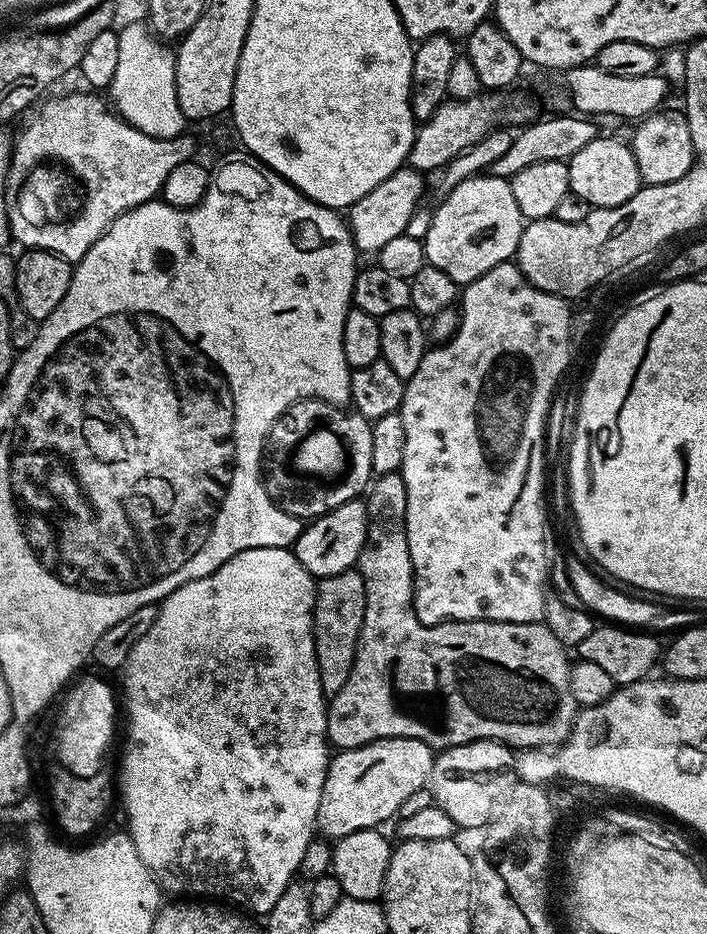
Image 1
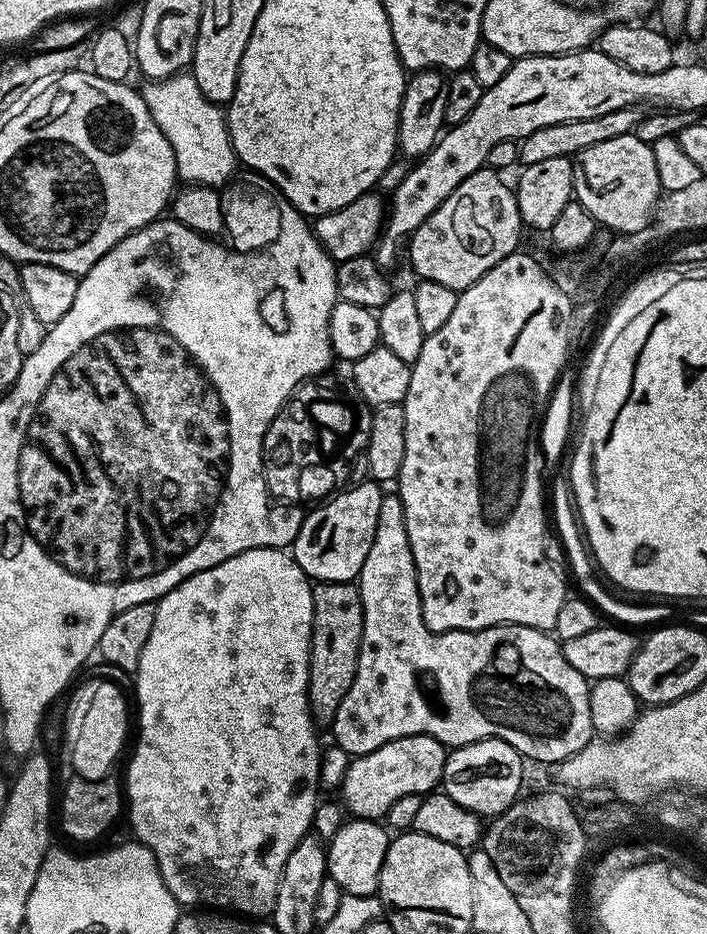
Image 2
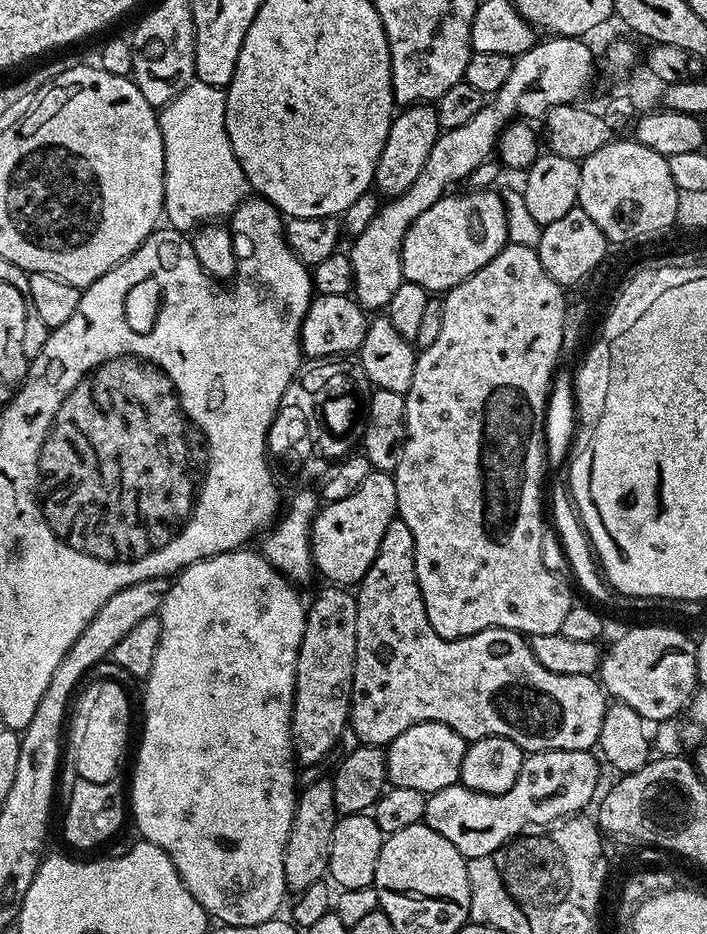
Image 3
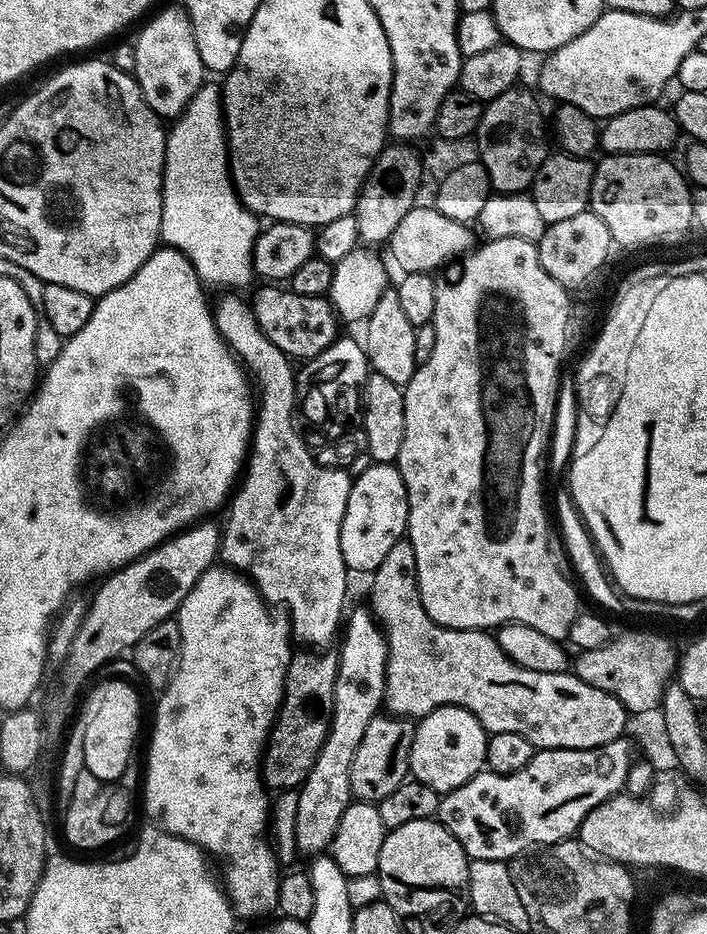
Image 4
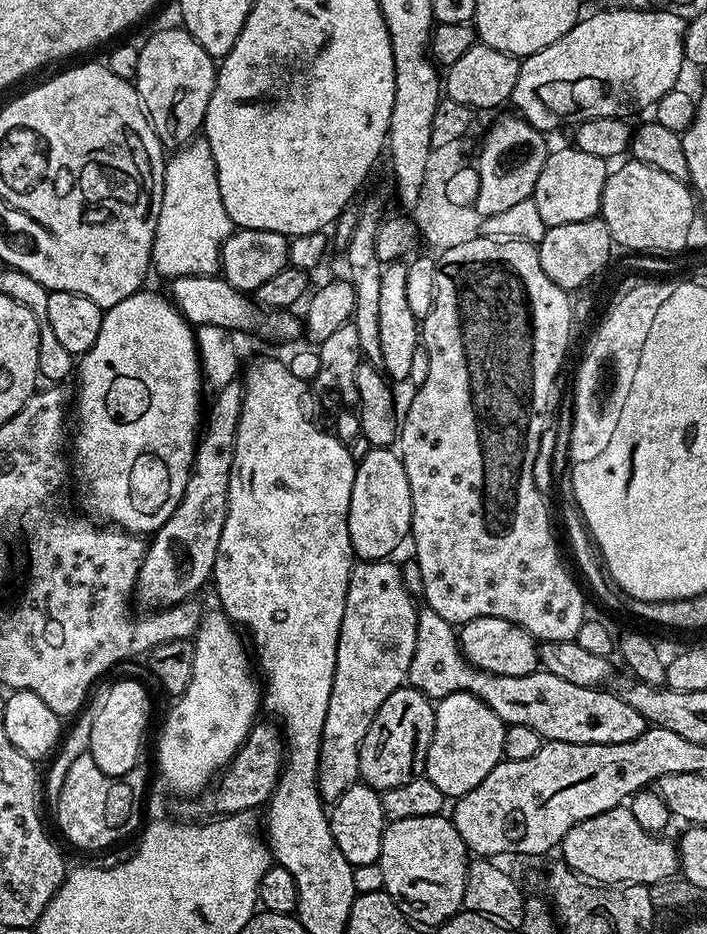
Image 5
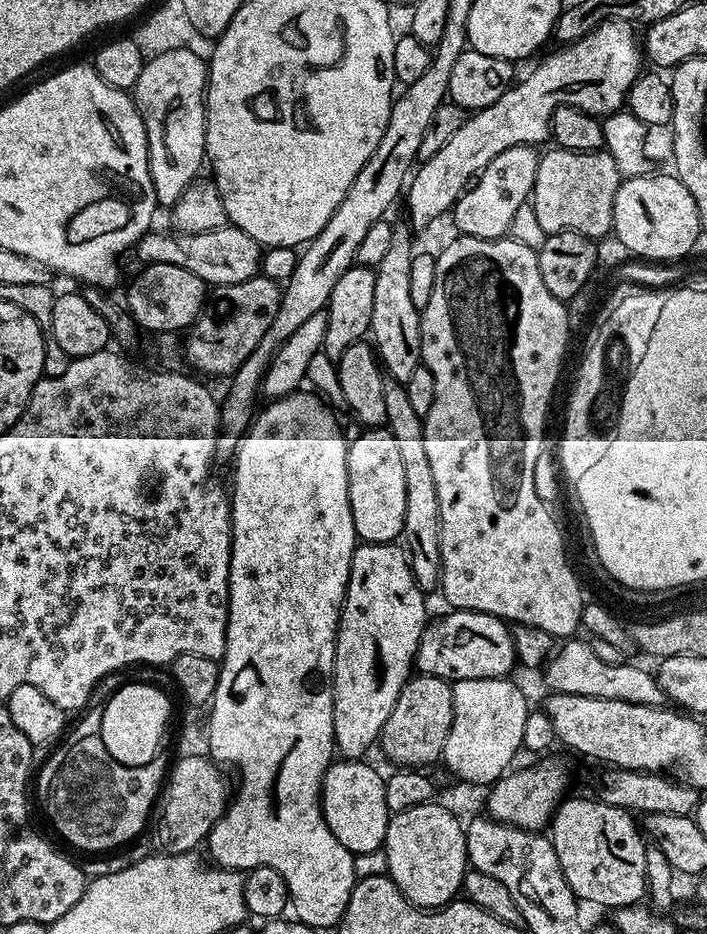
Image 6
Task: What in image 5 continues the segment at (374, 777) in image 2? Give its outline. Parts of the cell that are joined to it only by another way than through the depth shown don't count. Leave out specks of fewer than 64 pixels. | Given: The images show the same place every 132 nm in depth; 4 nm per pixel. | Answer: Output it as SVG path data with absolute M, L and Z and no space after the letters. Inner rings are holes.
M459 692L442 698L436 704L434 738L424 759L423 775L442 790L445 798L465 796L504 759L505 727L504 720L474 694Z

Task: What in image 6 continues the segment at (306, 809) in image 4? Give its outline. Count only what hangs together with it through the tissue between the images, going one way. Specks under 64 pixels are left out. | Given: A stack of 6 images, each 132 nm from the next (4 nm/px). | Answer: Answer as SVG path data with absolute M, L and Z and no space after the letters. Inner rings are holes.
M357 543L352 561L350 562L350 578L348 579L348 589L344 595L344 607L340 609L340 625L336 631L336 661L332 667L332 701L334 702L334 738L336 739L335 751L341 757L349 760L358 760L367 757L367 752L374 748L379 741L382 726L386 726L386 718L390 718L390 710L394 710L394 702L398 702L398 694L402 686L414 672L416 662L416 651L418 642L424 633L425 624L429 623L428 608L424 605L425 593L418 585L416 579L412 577L412 568L408 564L408 553L399 543L390 544L365 544Z

